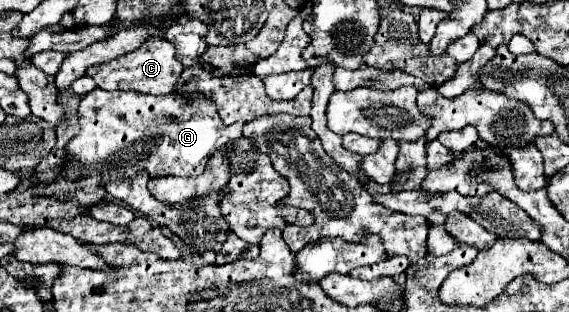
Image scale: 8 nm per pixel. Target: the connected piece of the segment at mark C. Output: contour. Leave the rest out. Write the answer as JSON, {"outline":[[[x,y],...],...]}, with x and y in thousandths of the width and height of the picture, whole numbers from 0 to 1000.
{"outline":[[[267,119],[267,131],[257,131],[246,157],[239,157],[232,170],[225,170],[204,196],[193,196],[190,208],[162,215],[155,228],[155,247],[162,247],[169,260],[169,272],[183,292],[214,285],[214,292],[246,292],[246,298],[260,298],[260,304],[295,304],[295,298],[306,298],[306,272],[313,266],[320,228],[323,228],[323,215],[309,189],[306,144],[292,125]]]}

